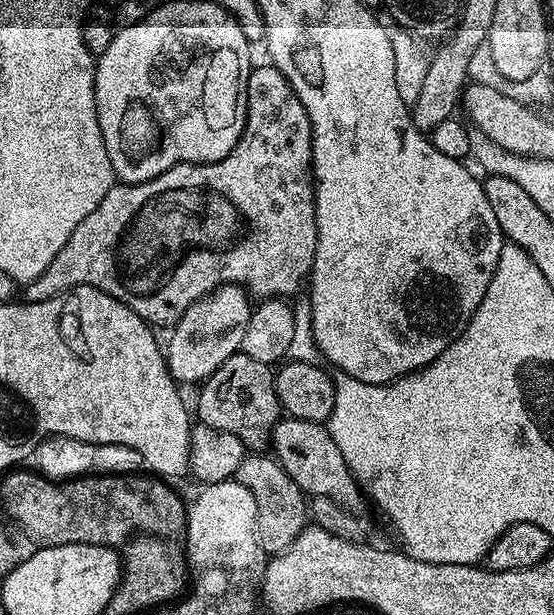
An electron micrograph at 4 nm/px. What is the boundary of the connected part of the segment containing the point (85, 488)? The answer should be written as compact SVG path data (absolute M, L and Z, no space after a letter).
M95 474L93 476L75 477L69 480L55 480L48 478L48 486L52 485L54 492L66 498L66 512L70 512L70 528L68 528L69 542L91 542L97 546L103 544L125 543L128 528L150 528L150 533L163 536L164 532L181 535L186 528L186 506L178 499L173 485L167 484L161 477L131 476L129 474Z

